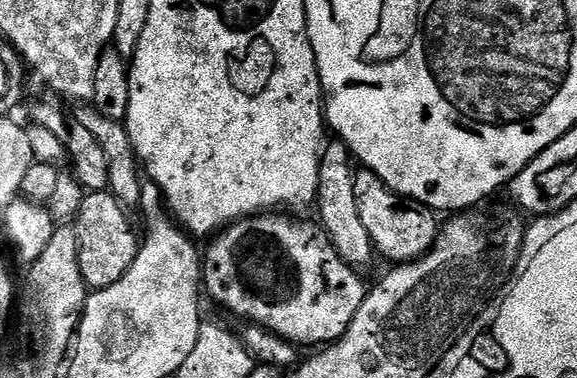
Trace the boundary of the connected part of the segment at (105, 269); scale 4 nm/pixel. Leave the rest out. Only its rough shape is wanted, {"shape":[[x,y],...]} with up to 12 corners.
{"shape":[[108,190],[88,192],[75,220],[89,289],[131,269],[139,235]]}

